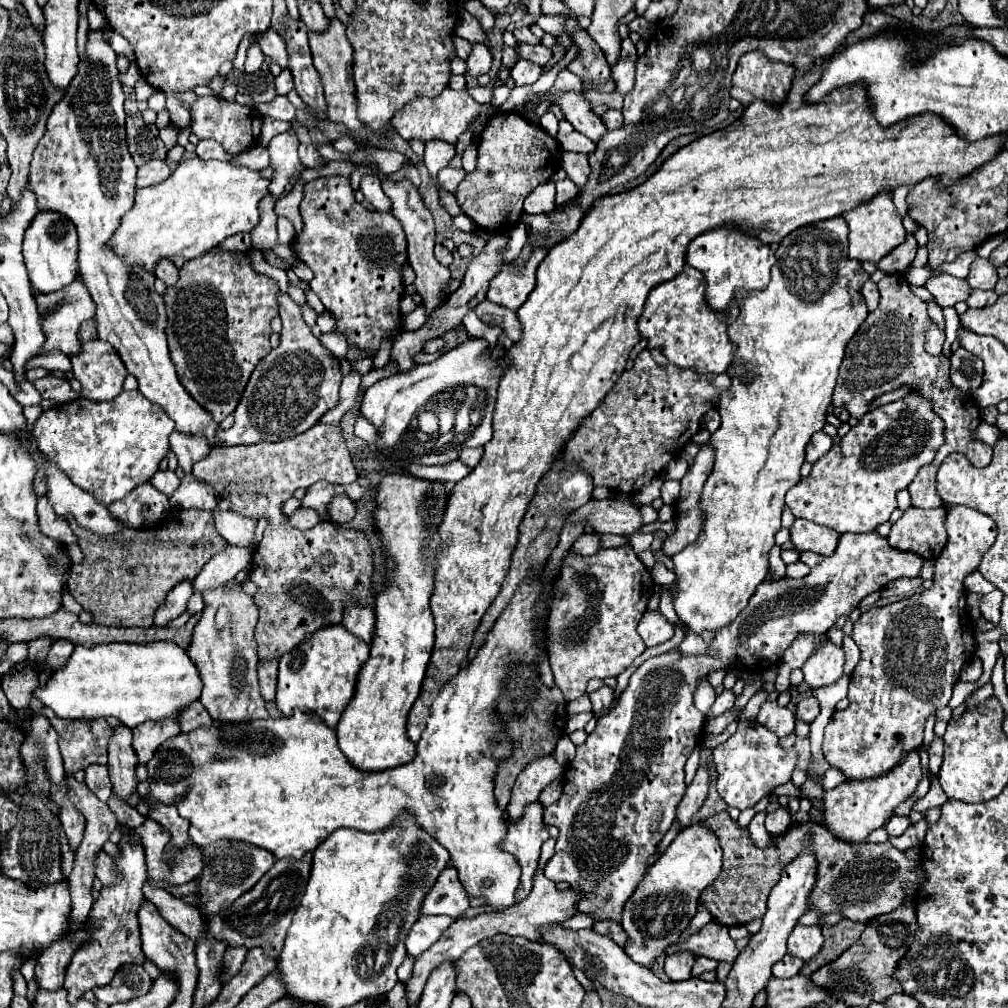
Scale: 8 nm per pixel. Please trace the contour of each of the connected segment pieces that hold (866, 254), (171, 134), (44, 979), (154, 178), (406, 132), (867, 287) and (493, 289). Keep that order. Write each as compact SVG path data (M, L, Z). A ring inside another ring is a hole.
M878 192L874 198L868 202L856 206L854 210L848 210L842 214L842 218L848 224L848 256L854 260L868 260L868 262L878 262L882 256L886 256L892 248L904 242L906 230L902 226L902 218L896 212L896 206L892 202L892 192Z
M168 124L166 128L162 128L162 130L160 130L160 138L164 140L166 148L170 150L170 148L176 144L176 138L178 138L178 128L176 128L174 124Z
M68 936L58 938L48 948L44 948L42 954L38 956L38 964L36 964L38 986L46 988L46 990L60 988L64 984L66 966L72 960L74 952L76 952L76 946L72 940L68 940Z
M150 160L142 168L138 168L138 188L150 186L156 182L162 182L162 178L168 178L170 168L162 160Z
M444 88L442 94L428 98L428 96L420 96L416 100L412 100L408 106L404 106L404 110L396 112L396 116L392 118L392 124L396 128L396 132L404 138L420 138L422 142L432 140L432 138L440 138L446 140L450 144L456 144L458 136L468 128L468 122L474 116L480 116L482 106L468 94L468 90L452 90L452 88Z
M868 280L864 284L864 288L862 288L862 296L864 296L866 304L868 304L868 310L872 312L878 306L878 286L872 280Z
M536 250L536 254L532 254L532 258L520 270L512 270L510 264L504 264L502 270L492 278L486 298L504 308L518 310L526 302L530 290L534 288L534 272L546 256L546 252L548 250Z

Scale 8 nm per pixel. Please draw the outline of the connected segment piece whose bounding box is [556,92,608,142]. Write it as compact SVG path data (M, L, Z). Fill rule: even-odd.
M566 92L560 94L556 104L560 104L566 120L584 136L588 136L592 142L600 142L602 136L608 132L606 126L602 124L602 120L590 110L586 98L576 92Z

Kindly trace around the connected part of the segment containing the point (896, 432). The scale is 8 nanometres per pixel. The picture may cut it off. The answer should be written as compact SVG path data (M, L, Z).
M910 392L910 394L906 394L904 398L900 398L900 400L896 400L896 402L890 402L890 404L886 404L886 406L878 406L876 410L866 412L866 414L858 420L858 424L852 426L850 432L840 440L840 444L834 444L828 454L824 454L822 458L818 458L818 460L814 462L812 472L810 472L806 478L802 478L796 486L792 486L792 488L788 490L788 494L786 494L786 506L792 510L792 514L794 514L796 518L806 518L806 520L812 520L812 522L816 522L816 524L828 526L828 528L836 530L838 534L846 534L846 532L872 532L878 524L884 524L884 522L890 520L890 514L892 514L892 512L896 510L896 506L898 506L898 504L896 504L896 494L898 494L900 490L904 490L904 488L910 486L910 482L916 478L918 470L920 470L924 464L930 464L930 462L934 460L934 456L936 456L936 452L938 452L938 448L940 448L942 444L944 444L944 420L932 410L932 402L930 402L928 398L924 398L924 396L918 394L918 392Z

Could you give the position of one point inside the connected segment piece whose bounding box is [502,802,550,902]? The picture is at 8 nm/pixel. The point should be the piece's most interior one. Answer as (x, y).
(525, 836)

